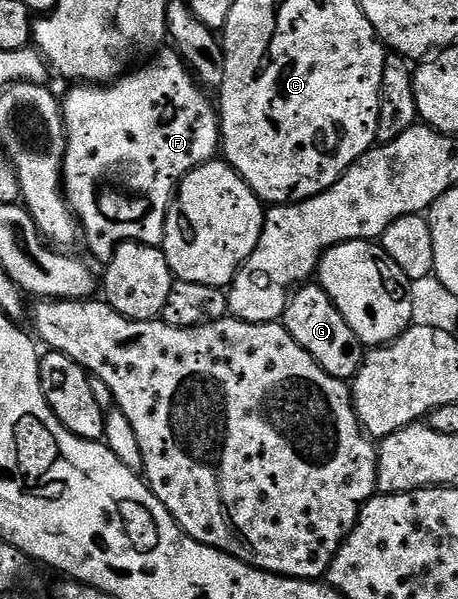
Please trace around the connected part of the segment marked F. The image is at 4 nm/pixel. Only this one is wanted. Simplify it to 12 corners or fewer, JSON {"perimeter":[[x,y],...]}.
{"perimeter":[[176,51],[61,101],[63,192],[101,263],[160,246],[219,113]]}

